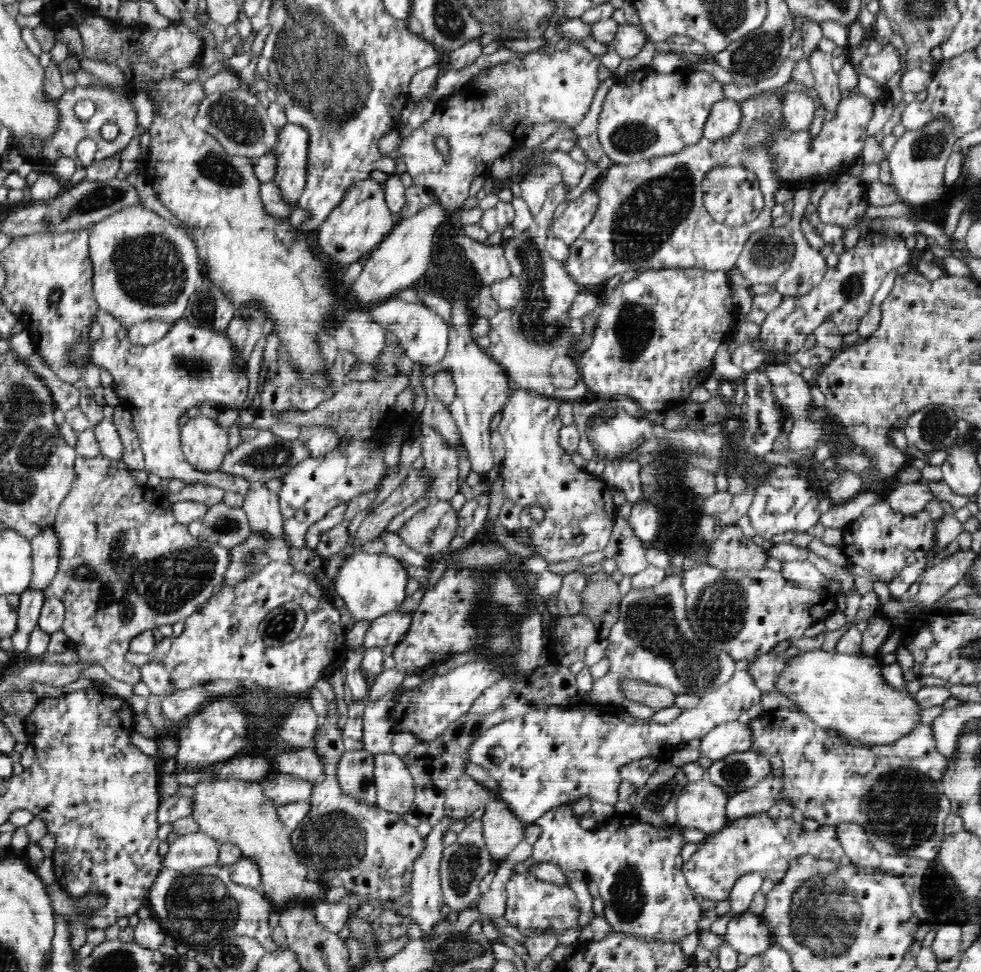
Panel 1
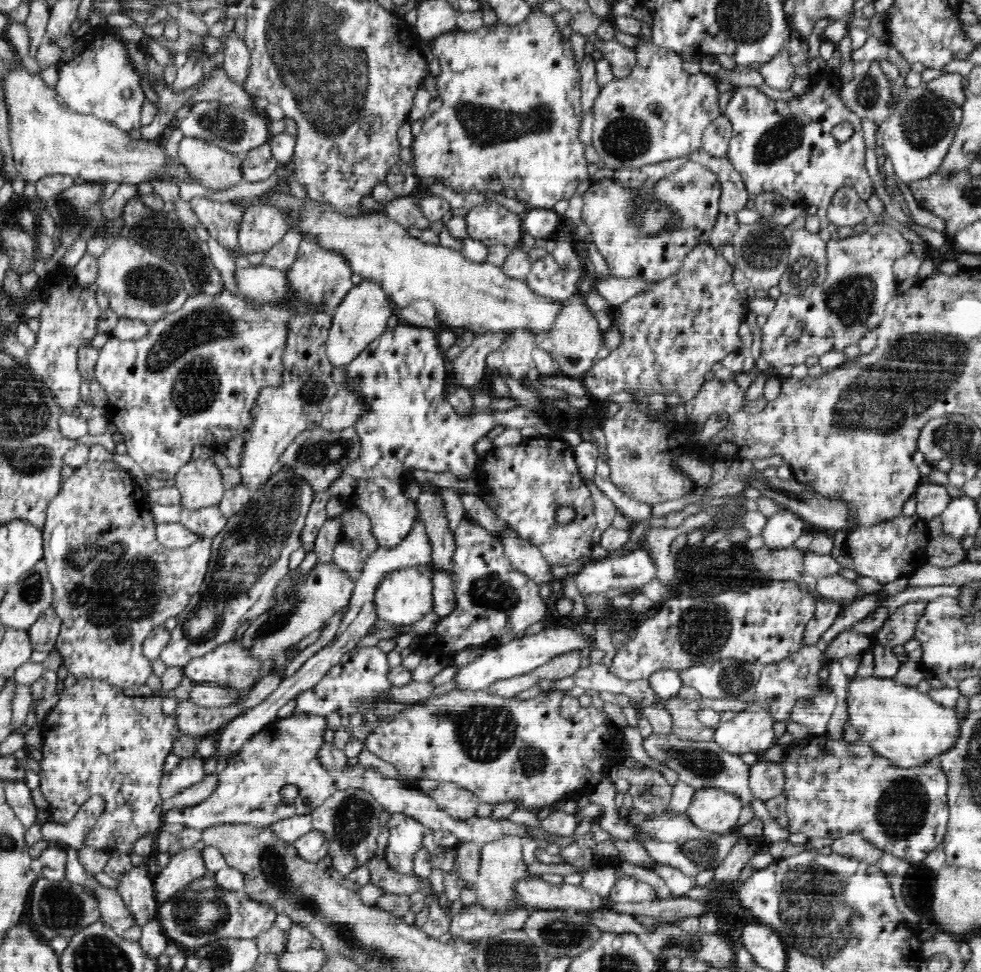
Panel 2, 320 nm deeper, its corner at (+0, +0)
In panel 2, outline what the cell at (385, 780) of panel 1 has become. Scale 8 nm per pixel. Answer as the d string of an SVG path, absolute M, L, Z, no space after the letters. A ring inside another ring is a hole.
M391 814L387 822L390 836L385 848L386 862L396 871L414 876L414 854L422 848L424 826L411 816Z

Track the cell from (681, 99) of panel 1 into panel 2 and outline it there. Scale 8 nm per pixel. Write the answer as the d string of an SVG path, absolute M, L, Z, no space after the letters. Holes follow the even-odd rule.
M642 34L635 47L636 66L627 78L612 80L601 88L593 112L592 146L597 150L604 167L613 169L640 169L650 164L681 158L694 154L701 148L706 127L718 118L718 90L710 75L687 74L683 70L680 54L645 40Z

